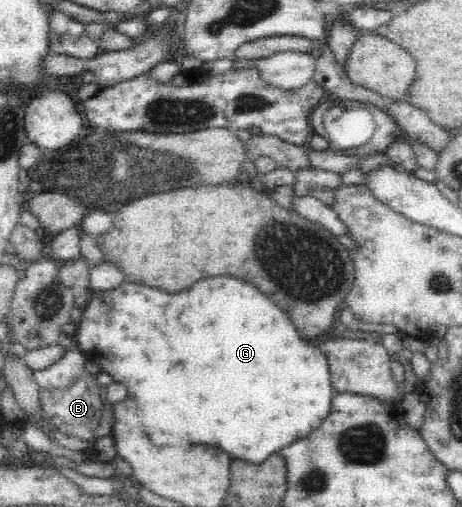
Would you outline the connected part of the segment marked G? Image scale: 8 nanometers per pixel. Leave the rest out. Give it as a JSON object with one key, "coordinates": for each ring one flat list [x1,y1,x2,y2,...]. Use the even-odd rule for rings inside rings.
{"coordinates":[[231,276,203,278,195,282,195,286,179,294,165,294,161,290,153,290,149,286,124,280,113,290,92,290,86,305,77,306,77,308,81,309,81,318,75,324,74,332,78,348,89,361,97,364,101,372,109,374,114,384,127,387,128,398,135,398,139,406,139,418,145,433,149,434,151,442,157,446,189,448,193,444,213,444,213,446,221,446,227,454,233,454,235,459,256,465,265,461,271,454,279,453,282,448,292,442,305,438,311,431,315,431,329,414,331,399,335,392,331,388,327,359,323,353,319,352,315,344,305,342,299,337,293,322,287,318,287,314,281,308,271,304,271,300,267,300,265,294,261,294,259,290,255,290,255,286,243,280,237,280]]}

